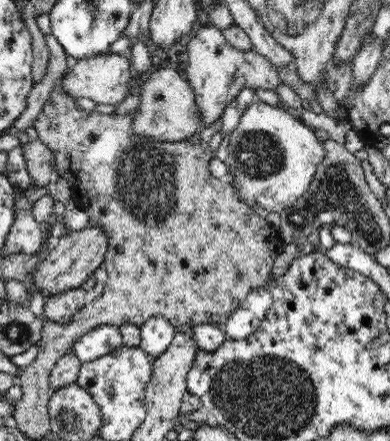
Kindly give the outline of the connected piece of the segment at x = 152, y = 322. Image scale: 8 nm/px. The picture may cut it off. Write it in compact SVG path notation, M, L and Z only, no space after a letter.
M162 315L149 317L141 326L141 343L139 344L151 355L157 358L173 340L176 333L175 325Z

